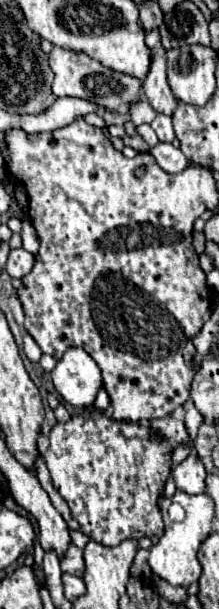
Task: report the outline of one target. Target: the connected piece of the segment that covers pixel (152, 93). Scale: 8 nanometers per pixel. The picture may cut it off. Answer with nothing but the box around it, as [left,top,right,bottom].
[142,47,176,115]

